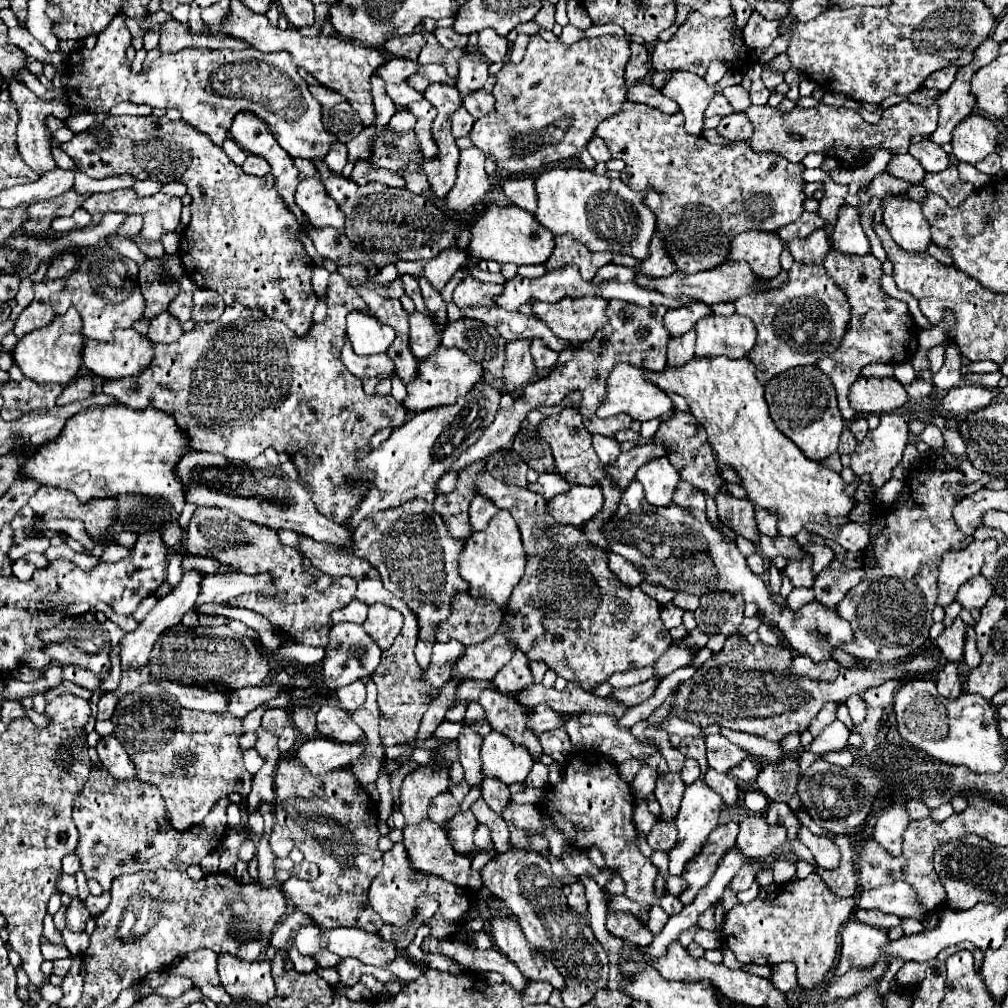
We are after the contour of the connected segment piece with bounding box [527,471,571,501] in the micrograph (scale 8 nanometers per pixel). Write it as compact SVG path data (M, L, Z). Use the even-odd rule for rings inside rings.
M553 471L553 473L543 473L543 475L539 475L539 479L535 481L535 483L529 483L527 485L531 491L537 491L541 497L545 497L547 501L551 501L555 495L559 495L559 493L565 493L565 491L569 491L569 483L561 477L561 475L557 475L557 471Z

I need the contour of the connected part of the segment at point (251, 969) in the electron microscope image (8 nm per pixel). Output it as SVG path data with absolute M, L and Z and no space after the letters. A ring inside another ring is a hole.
M217 955L217 969L225 991L233 999L249 999L257 1003L267 1003L275 985L271 979L271 963L267 961L241 961L233 955Z

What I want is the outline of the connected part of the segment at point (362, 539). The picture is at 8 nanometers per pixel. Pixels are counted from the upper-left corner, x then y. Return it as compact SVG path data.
M411 499L409 503L387 509L383 515L371 515L353 531L355 555L365 557L381 575L383 587L399 597L419 619L419 641L415 657L421 669L429 667L431 647L437 643L437 623L449 617L451 599L469 591L459 575L459 553L465 539L451 539L441 515L433 515L433 503Z

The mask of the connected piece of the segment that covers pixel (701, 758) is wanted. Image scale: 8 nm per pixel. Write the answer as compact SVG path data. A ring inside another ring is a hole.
M685 737L679 745L679 751L685 755L685 757L691 757L691 759L697 759L699 767L701 767L701 773L705 773L705 769L709 767L707 765L707 755L705 755L705 749L697 749L697 737Z

